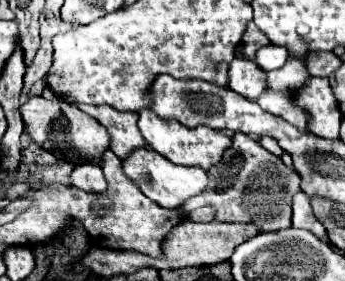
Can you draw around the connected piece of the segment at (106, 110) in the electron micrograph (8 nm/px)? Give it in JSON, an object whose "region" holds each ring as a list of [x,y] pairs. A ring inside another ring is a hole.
{"region":[[[75,103],[81,111],[87,115],[95,117],[109,133],[111,145],[109,149],[123,159],[129,155],[129,151],[137,147],[145,147],[145,139],[141,137],[137,129],[137,113],[135,111],[117,111],[111,105],[85,105],[85,103]]]}

